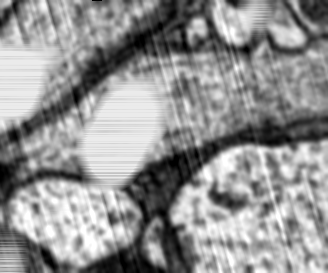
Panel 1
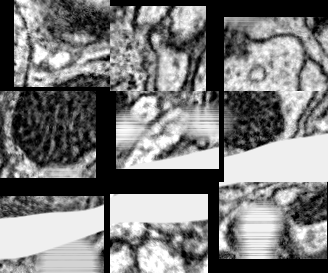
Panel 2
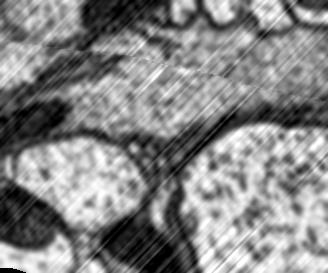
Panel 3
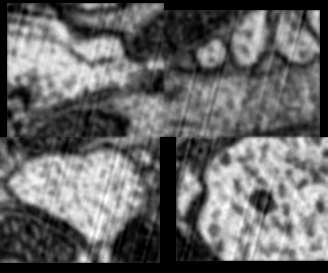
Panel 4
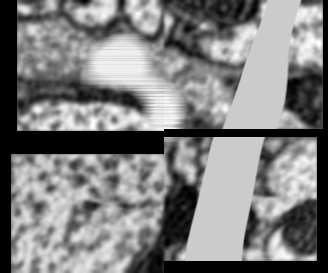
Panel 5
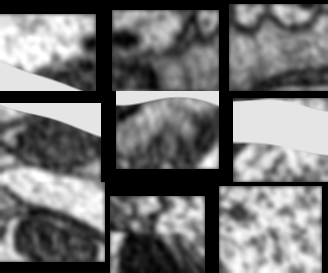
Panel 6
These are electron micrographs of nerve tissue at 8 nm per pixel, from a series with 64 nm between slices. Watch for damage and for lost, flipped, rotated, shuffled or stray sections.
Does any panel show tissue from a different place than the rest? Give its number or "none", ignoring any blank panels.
2

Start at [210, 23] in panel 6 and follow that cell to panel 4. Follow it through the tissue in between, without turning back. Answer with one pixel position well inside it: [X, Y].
[211, 55]

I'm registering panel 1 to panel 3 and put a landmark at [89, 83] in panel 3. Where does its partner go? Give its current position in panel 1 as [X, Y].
[69, 119]

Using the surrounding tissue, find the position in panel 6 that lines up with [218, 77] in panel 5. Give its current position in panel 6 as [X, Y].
[149, 75]

